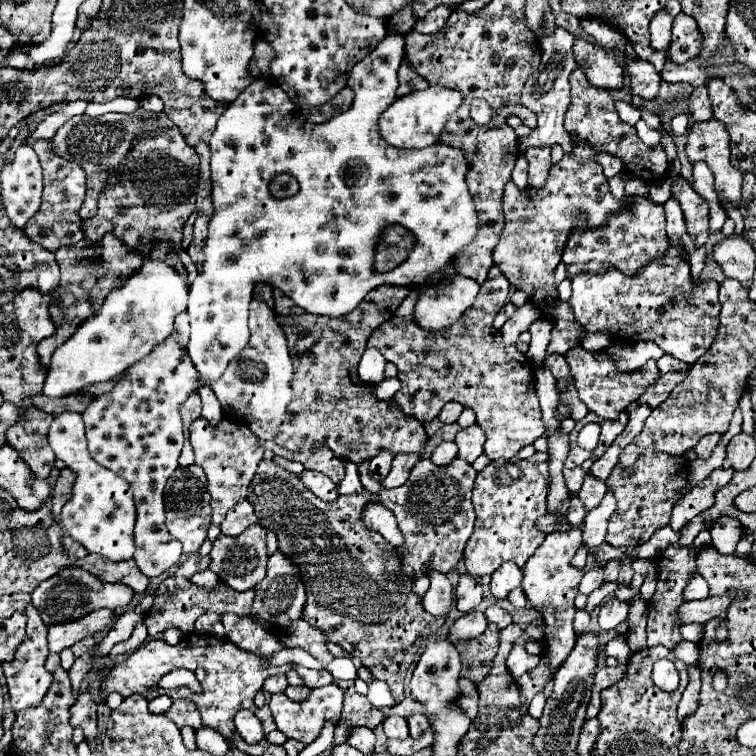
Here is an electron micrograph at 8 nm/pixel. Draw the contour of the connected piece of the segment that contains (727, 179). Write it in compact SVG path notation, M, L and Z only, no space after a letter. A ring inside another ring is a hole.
M716 118L710 122L694 122L692 128L688 130L688 144L686 144L686 154L692 162L704 160L714 172L716 178L716 192L720 196L720 202L730 202L734 206L740 206L740 188L742 188L742 172L736 170L730 162L730 136L728 130L722 122Z

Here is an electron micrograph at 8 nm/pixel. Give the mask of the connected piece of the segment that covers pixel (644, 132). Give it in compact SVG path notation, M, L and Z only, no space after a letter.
M640 120L636 126L638 138L646 144L646 146L662 146L662 130L648 126L644 120Z

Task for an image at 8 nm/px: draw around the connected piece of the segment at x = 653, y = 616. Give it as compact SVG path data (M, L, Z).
M672 544L668 546L662 554L660 554L660 562L658 562L658 588L656 594L652 596L652 600L648 602L647 611L647 645L654 647L659 644L668 646L670 650L674 650L678 646L678 642L682 642L680 636L680 618L677 617L678 607L684 603L684 588L688 584L688 580L696 574L696 554L698 550L692 546L682 546L682 544Z

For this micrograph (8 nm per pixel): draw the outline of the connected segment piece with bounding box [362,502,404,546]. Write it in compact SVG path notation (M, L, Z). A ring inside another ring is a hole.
M369 502L362 516L364 525L380 532L392 546L400 546L400 542L404 542L404 534L400 534L394 514L388 508L384 508L382 504Z

